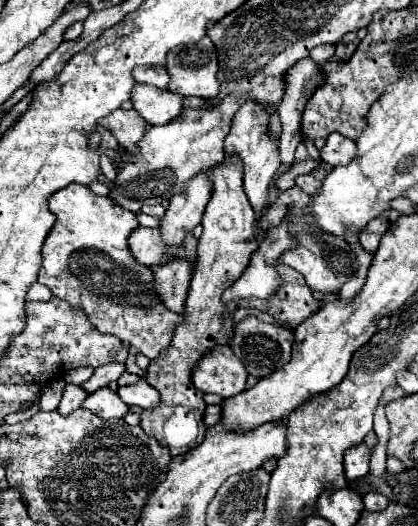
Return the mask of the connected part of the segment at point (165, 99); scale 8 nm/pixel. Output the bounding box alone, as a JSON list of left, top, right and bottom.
[133,85,183,125]

